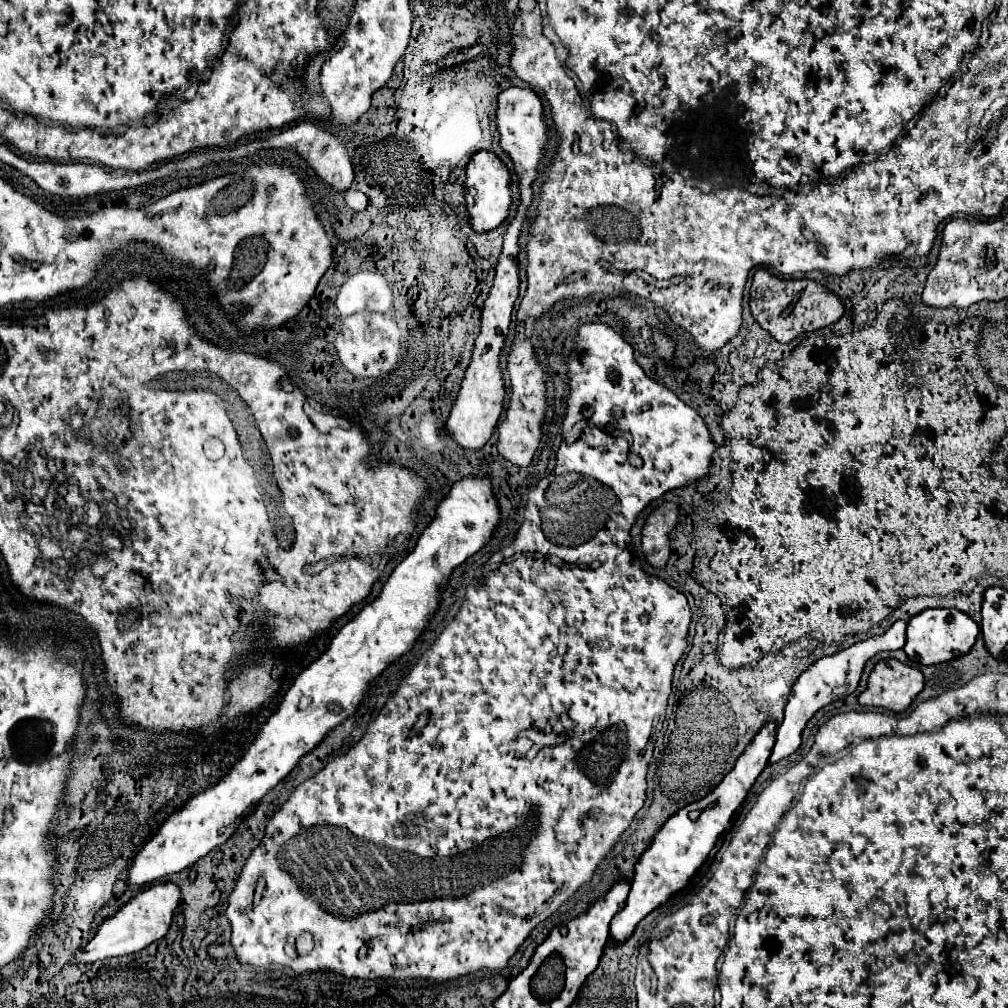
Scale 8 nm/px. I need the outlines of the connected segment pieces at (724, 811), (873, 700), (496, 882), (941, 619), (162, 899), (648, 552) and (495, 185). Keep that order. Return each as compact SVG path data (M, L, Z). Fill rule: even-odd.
M770 720L760 728L760 732L754 736L754 740L746 746L742 756L736 760L734 770L728 772L724 776L724 780L706 798L702 798L700 802L688 804L686 808L678 810L662 824L662 828L654 834L648 848L640 854L638 862L634 864L634 880L632 880L632 888L626 898L626 904L610 922L612 938L626 940L634 932L636 924L648 912L652 912L662 902L666 902L674 892L682 890L688 884L688 880L694 876L694 872L702 866L702 862L716 854L712 853L716 842L724 832L728 834L732 830L734 812L742 806L744 798L748 796L748 790L756 782L758 774L766 768L774 740L776 740L776 722ZM694 810L700 812L696 820L690 818L690 812L694 812Z
M880 660L868 680L868 688L858 696L860 706L904 712L914 696L924 688L920 670L898 660Z
M580 326L576 344L582 348L580 353L584 354L568 359L570 398L564 418L566 436L556 452L554 472L530 490L524 524L518 530L524 532L524 548L536 550L512 552L509 545L479 568L478 578L467 587L464 604L456 618L442 630L430 650L426 650L418 664L408 672L398 692L386 702L362 740L358 740L344 756L336 758L336 762L324 766L320 774L302 782L282 810L268 822L262 846L252 852L242 868L226 908L226 916L232 924L232 946L242 964L292 966L296 974L330 970L346 978L428 978L432 982L454 980L482 968L504 968L518 946L528 938L532 928L557 911L582 884L590 882L598 862L608 854L618 836L630 826L634 814L642 808L646 798L646 768L652 756L652 752L646 752L644 748L652 736L654 718L666 708L672 672L686 648L692 612L686 598L652 598L652 576L644 574L640 564L632 560L630 550L624 550L624 547L625 543L630 543L630 528L636 522L636 516L650 504L650 500L708 476L716 444L698 412L678 400L668 388L650 380L636 364L632 346L610 326ZM642 404L648 404L644 412L640 410ZM614 408L622 408L622 414L614 414ZM578 424L580 434L576 436L572 430ZM424 711L430 712L428 724L420 734L416 734L414 724ZM524 728L570 734L580 738L582 746L574 748L570 738L558 746L542 748L532 760L524 760L530 742L522 738L516 740L518 732ZM302 932L314 934L314 950L308 956L298 956L294 950L296 938Z
M954 608L924 610L908 622L904 652L908 654L910 660L914 660L918 664L942 664L942 662L968 654L970 648L974 646L978 634L980 634L978 624L960 610L954 610Z
M174 882L154 884L154 886L138 892L124 906L120 906L116 910L116 914L102 920L102 924L96 930L96 936L88 942L88 946L82 952L76 952L76 962L96 962L96 960L104 960L104 958L128 956L128 954L140 952L142 948L146 948L152 942L166 936L174 910L178 906L180 906L180 888Z
M664 502L646 519L642 530L642 552L650 566L664 568L670 556L668 530L678 524L678 506L674 502Z
M488 150L476 152L466 168L466 202L470 212L470 224L476 232L488 232L498 228L510 214L512 206L512 190L510 190L510 172L506 164Z

